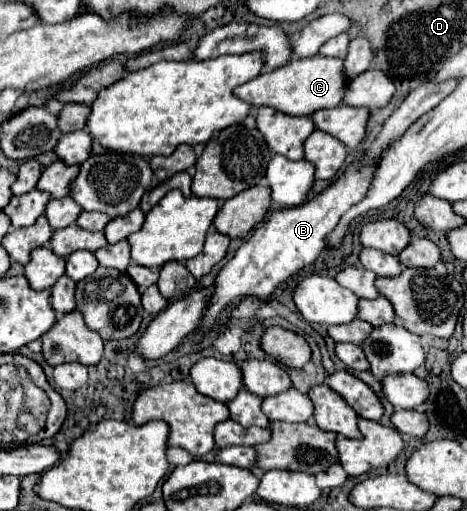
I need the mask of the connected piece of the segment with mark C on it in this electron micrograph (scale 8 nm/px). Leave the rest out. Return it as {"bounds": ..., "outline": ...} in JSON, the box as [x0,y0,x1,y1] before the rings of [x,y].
{"bounds":[237,56,349,116],"outline":[[[325,56],[295,58],[283,68],[261,74],[259,78],[241,84],[237,88],[237,98],[253,106],[273,106],[289,116],[311,116],[317,110],[339,106],[343,102],[347,80],[349,78],[343,72],[341,58],[325,58]]]}

